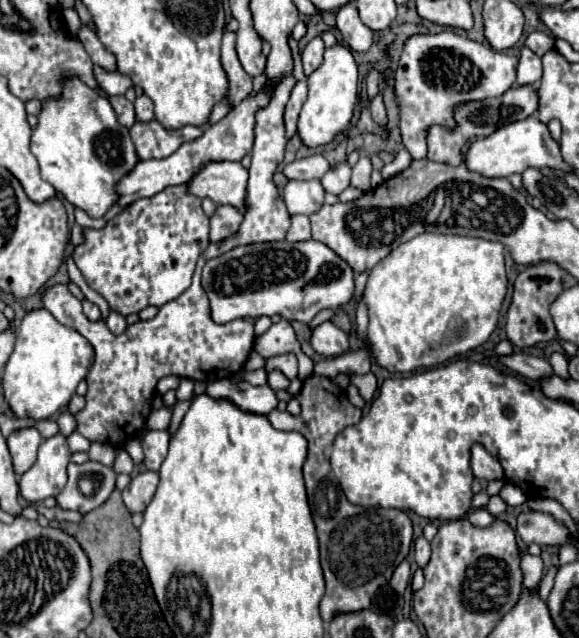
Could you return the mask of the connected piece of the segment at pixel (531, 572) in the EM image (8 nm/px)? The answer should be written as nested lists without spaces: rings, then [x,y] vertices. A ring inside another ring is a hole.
[[[524,549],[520,551],[520,567],[522,567],[522,573],[524,573],[524,585],[528,589],[534,589],[536,583],[542,579],[542,569],[544,569],[544,563],[540,557],[532,557],[530,553],[526,553]]]

